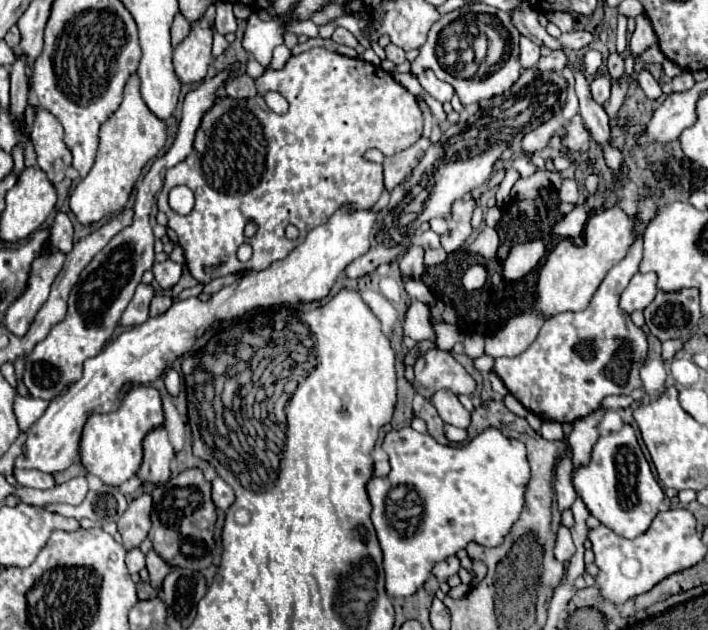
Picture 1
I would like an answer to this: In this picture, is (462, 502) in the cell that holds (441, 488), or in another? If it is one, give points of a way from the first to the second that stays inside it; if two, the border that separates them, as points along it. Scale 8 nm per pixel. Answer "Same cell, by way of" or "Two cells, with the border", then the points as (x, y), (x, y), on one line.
Same cell, by way of (452, 495)

